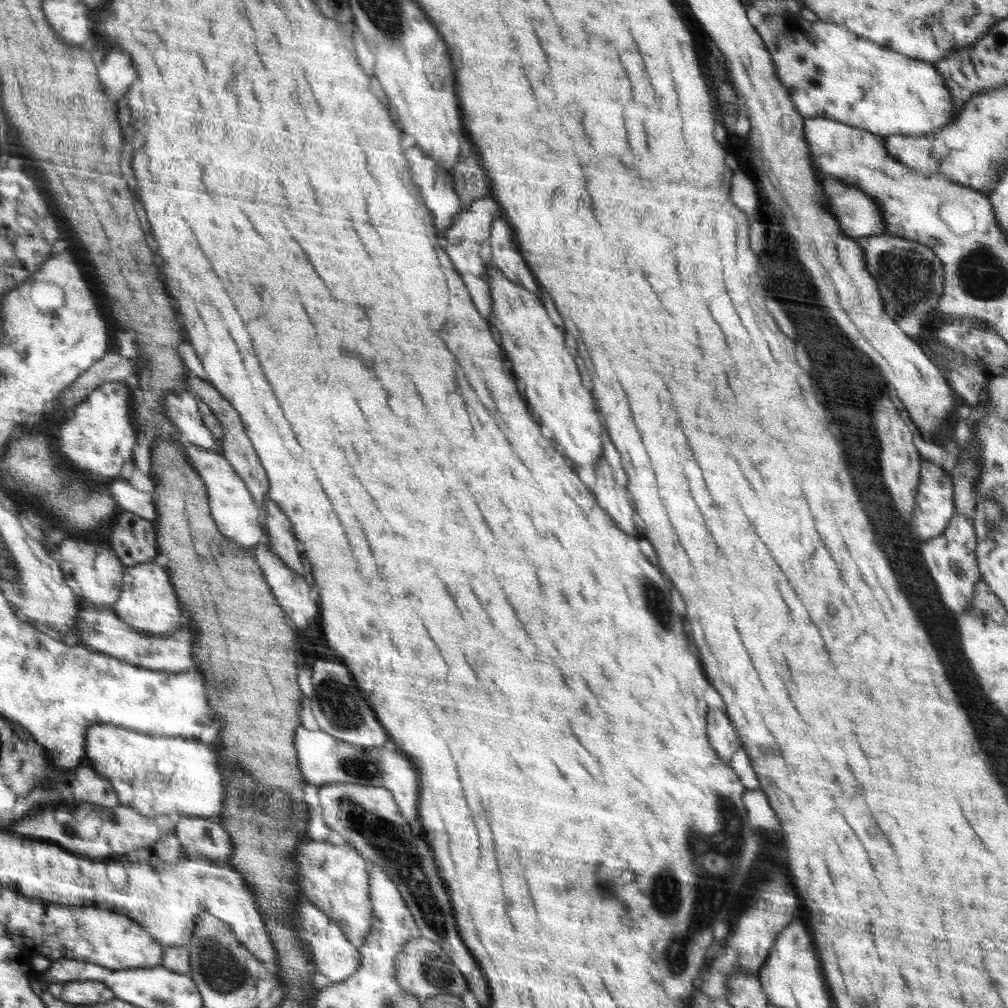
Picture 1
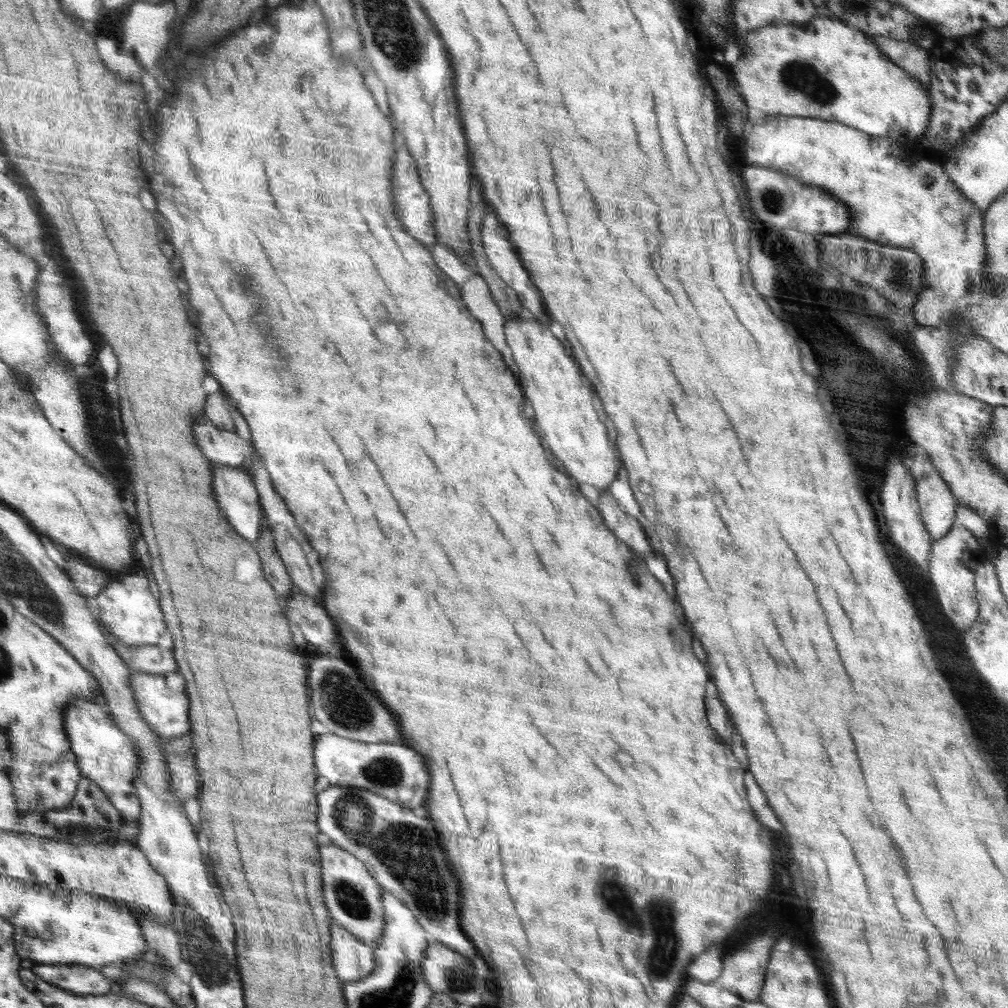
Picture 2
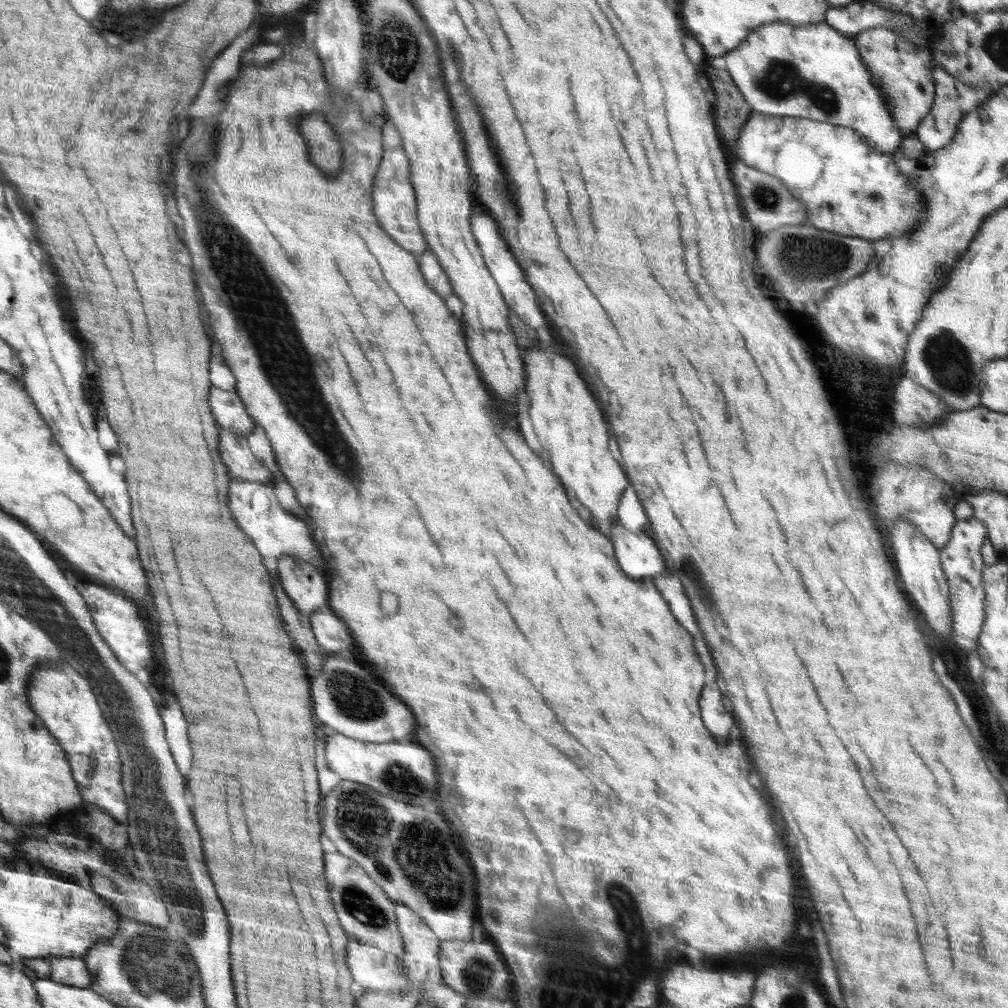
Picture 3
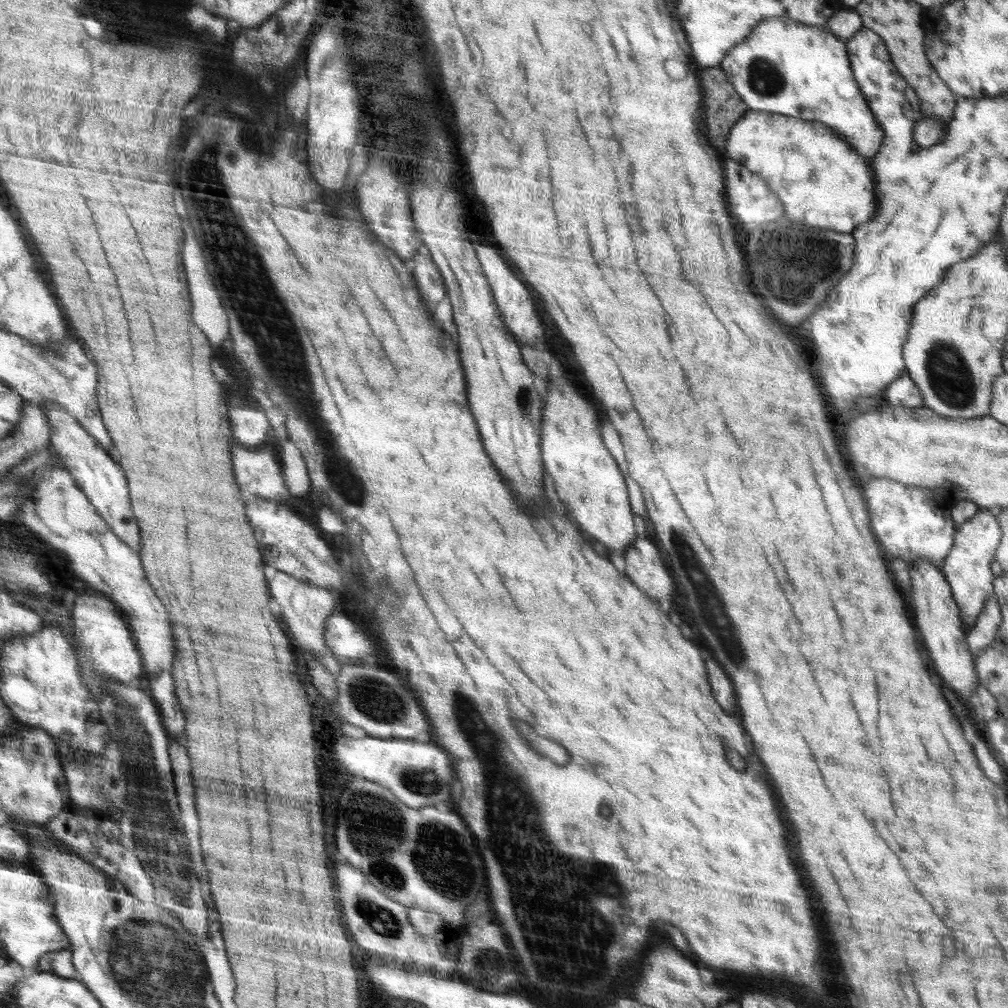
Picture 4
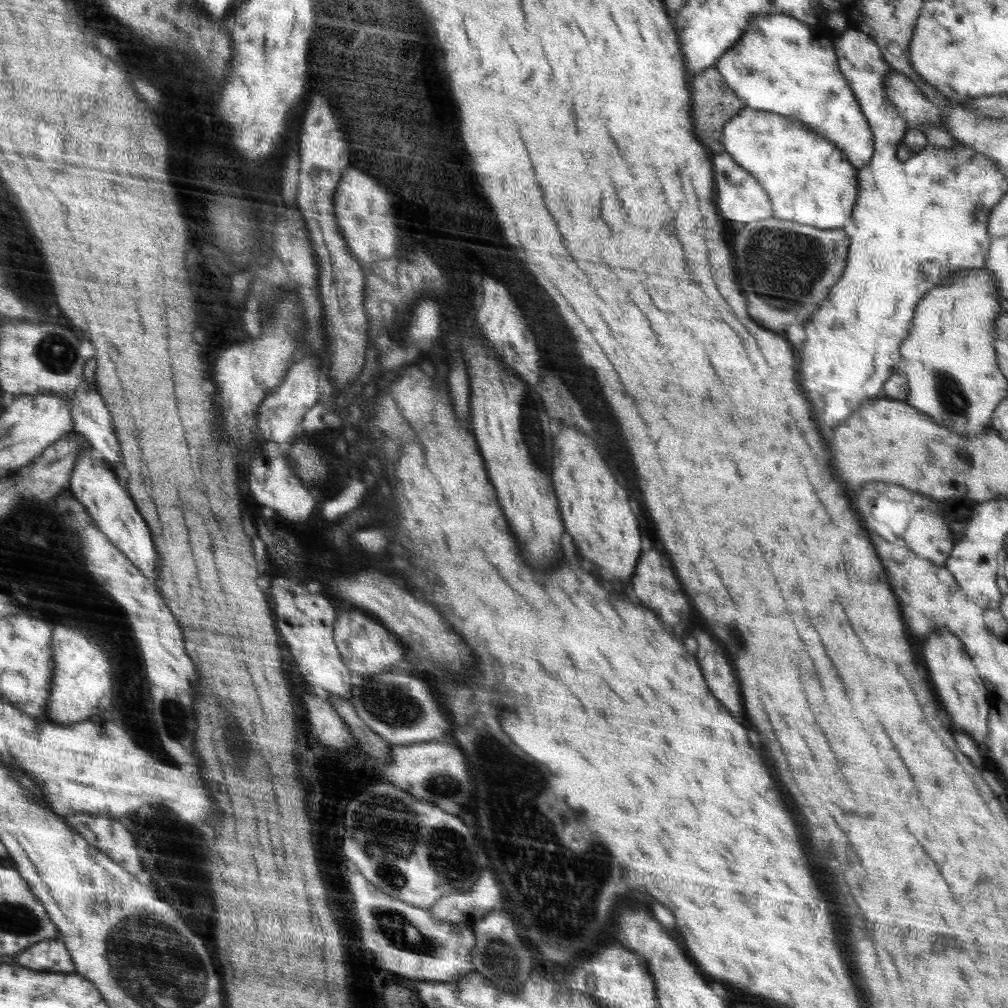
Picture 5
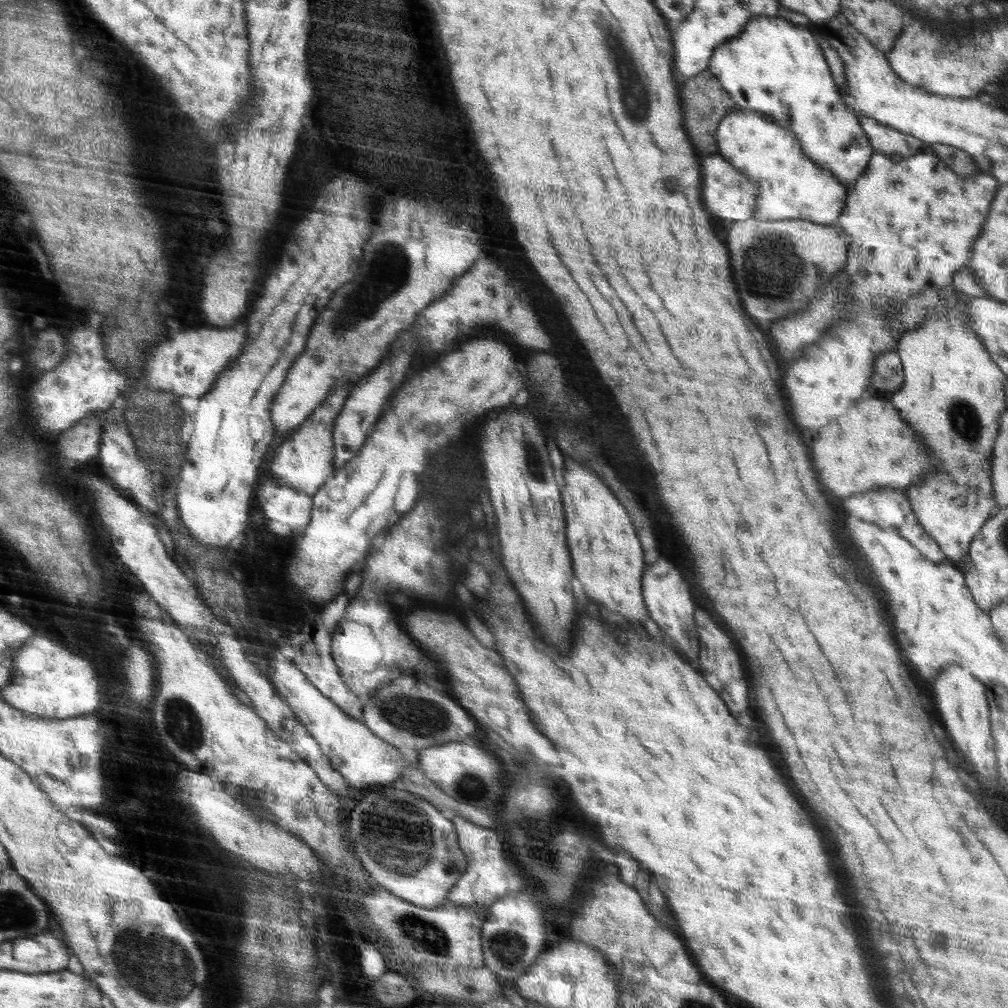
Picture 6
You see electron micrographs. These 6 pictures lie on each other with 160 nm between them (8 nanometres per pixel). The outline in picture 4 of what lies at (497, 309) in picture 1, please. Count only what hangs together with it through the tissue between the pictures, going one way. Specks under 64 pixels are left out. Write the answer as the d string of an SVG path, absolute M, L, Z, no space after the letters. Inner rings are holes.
M554 378L542 390L545 400L541 422L541 457L543 466L552 476L556 494L566 504L567 516L579 527L579 532L590 535L604 544L608 551L622 553L636 539L634 518L629 494L611 452L600 438L596 408L586 402L568 380Z

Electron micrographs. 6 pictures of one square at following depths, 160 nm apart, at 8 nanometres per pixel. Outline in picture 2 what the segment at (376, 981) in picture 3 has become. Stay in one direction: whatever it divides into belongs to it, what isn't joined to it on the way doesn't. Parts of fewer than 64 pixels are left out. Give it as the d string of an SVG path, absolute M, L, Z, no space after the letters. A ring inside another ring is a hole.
M332 922L330 946L333 967L340 980L352 982L366 978L375 969L373 947L358 940L344 927Z

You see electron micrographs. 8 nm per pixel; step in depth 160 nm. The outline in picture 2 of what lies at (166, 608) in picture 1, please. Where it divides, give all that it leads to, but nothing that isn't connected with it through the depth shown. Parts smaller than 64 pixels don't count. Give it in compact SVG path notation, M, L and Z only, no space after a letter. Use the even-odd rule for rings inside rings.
M132 570L103 588L96 596L100 611L100 622L103 622L105 630L114 634L123 642L124 646L157 645L160 634L166 630L166 620L162 614L162 607L154 600L154 596L148 590L148 578L142 570Z

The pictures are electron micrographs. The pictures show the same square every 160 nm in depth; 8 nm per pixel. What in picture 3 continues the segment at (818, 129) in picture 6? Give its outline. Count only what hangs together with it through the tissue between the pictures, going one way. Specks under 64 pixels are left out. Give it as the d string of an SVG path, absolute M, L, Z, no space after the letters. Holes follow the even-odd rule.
M780 21L761 24L747 34L734 50L723 55L723 58L732 81L756 113L774 117L809 118L852 128L865 138L868 146L886 154L892 154L902 142L889 104L883 98L879 84L872 82L872 75L860 56L853 37L842 34L824 21L800 26Z

